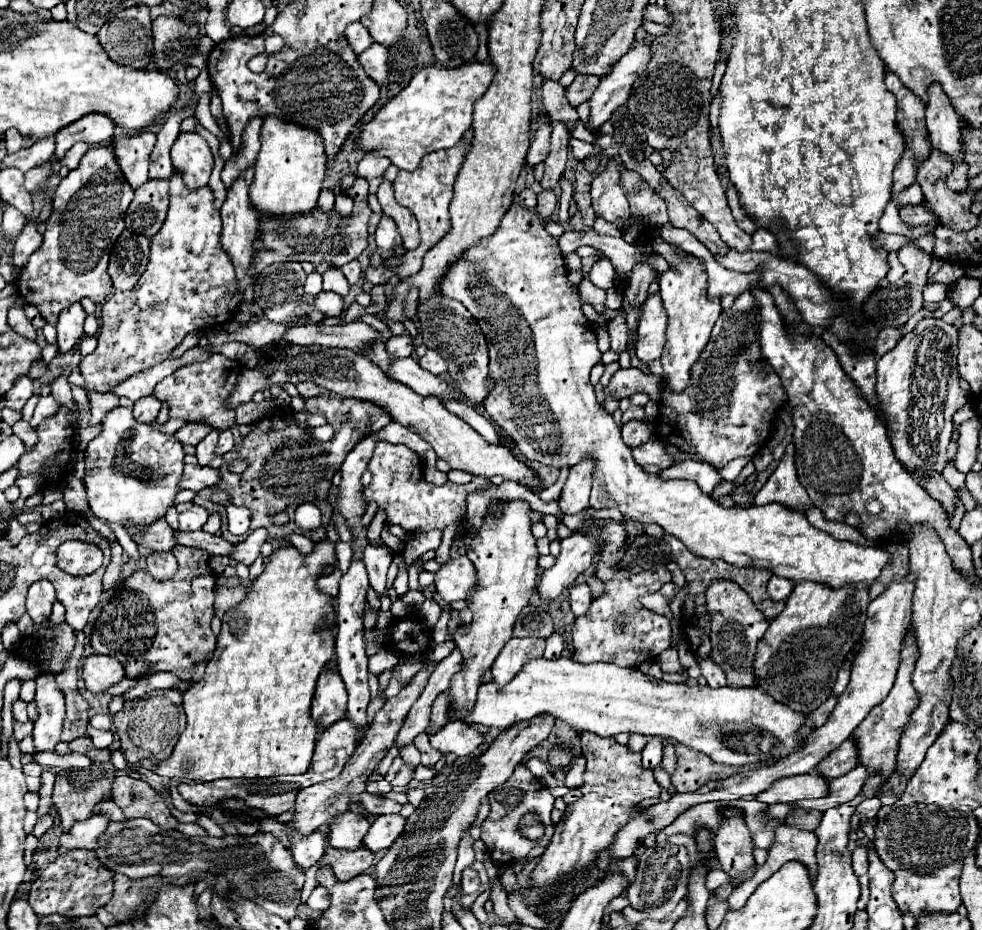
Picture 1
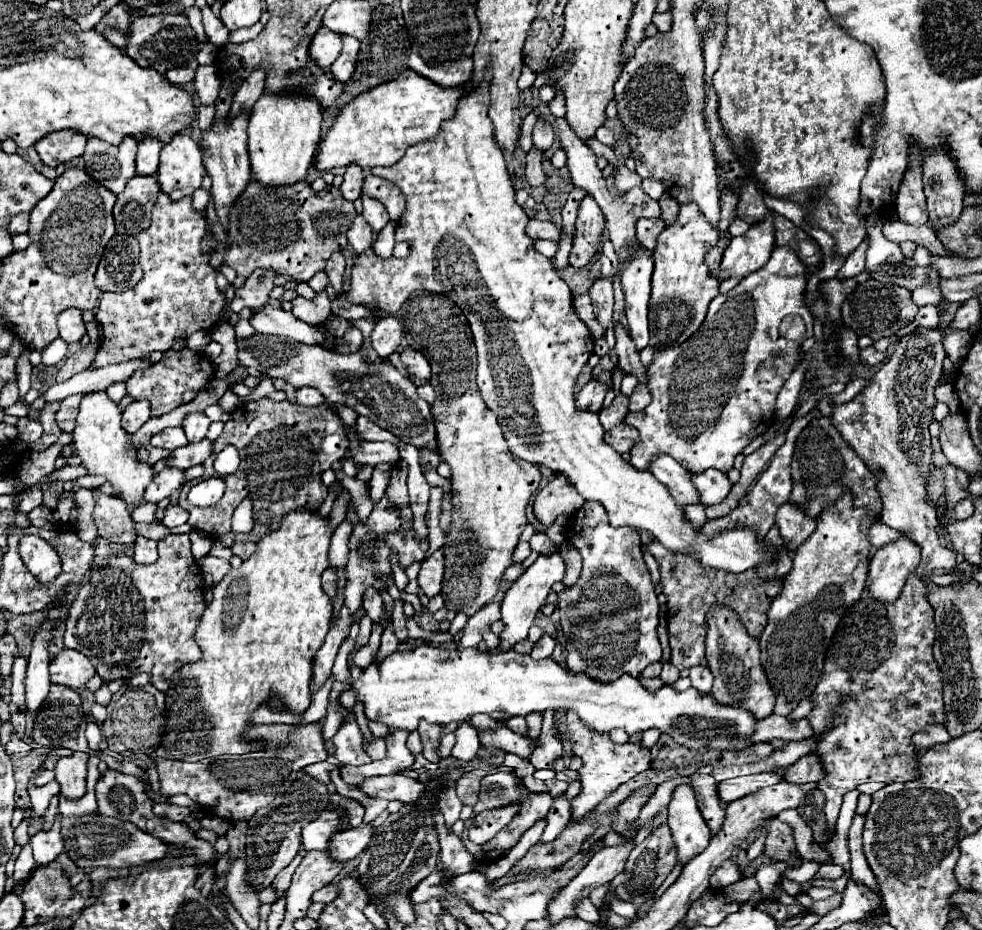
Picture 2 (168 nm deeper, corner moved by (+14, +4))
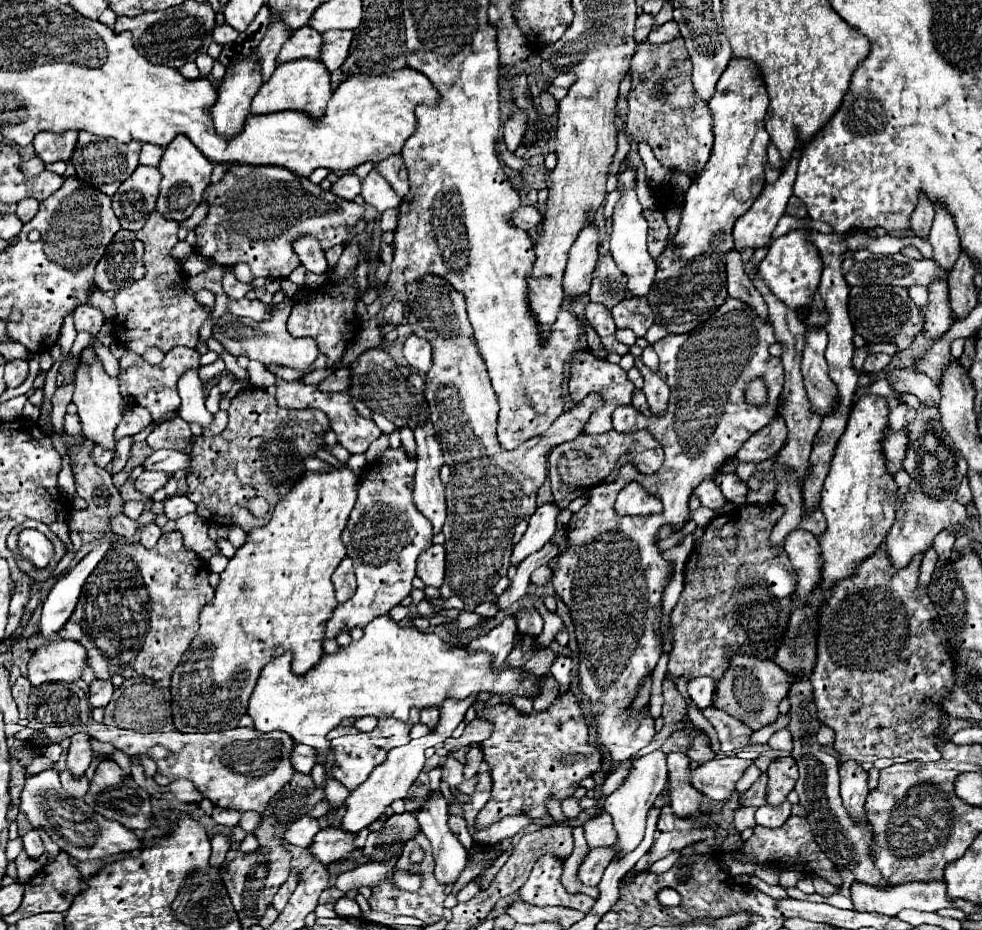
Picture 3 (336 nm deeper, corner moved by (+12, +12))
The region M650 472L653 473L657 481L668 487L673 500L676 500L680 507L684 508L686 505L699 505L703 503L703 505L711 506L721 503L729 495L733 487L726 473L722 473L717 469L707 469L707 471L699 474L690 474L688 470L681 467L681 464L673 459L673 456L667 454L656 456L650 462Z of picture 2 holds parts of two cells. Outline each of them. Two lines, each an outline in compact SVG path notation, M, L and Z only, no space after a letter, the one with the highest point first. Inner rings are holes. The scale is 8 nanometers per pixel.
M667 454L656 456L650 462L650 472L657 481L668 487L673 500L676 500L680 507L702 503L700 494L691 481L690 472L681 467L673 456Z
M707 469L699 474L691 474L691 481L700 494L703 505L711 506L721 503L733 487L726 473L717 469Z

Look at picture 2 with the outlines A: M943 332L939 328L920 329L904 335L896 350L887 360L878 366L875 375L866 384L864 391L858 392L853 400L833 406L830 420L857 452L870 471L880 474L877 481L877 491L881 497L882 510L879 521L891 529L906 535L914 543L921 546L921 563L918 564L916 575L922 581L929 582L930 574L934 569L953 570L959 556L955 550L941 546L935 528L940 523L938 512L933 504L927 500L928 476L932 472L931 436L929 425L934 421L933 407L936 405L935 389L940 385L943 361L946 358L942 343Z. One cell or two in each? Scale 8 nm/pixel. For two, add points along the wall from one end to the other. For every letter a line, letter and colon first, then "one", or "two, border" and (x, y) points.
A: one

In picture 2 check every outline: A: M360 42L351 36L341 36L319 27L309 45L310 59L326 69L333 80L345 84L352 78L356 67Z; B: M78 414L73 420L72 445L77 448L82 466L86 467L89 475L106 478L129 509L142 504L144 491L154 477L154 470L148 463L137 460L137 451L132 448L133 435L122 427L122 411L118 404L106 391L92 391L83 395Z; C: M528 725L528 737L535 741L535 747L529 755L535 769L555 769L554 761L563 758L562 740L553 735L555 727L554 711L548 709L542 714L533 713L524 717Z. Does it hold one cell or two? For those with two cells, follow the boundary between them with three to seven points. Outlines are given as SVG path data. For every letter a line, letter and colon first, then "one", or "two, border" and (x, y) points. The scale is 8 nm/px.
A: two, border (344, 36), (341, 42), (341, 50), (327, 70)
B: one
C: two, border (542, 714), (540, 732), (535, 741)

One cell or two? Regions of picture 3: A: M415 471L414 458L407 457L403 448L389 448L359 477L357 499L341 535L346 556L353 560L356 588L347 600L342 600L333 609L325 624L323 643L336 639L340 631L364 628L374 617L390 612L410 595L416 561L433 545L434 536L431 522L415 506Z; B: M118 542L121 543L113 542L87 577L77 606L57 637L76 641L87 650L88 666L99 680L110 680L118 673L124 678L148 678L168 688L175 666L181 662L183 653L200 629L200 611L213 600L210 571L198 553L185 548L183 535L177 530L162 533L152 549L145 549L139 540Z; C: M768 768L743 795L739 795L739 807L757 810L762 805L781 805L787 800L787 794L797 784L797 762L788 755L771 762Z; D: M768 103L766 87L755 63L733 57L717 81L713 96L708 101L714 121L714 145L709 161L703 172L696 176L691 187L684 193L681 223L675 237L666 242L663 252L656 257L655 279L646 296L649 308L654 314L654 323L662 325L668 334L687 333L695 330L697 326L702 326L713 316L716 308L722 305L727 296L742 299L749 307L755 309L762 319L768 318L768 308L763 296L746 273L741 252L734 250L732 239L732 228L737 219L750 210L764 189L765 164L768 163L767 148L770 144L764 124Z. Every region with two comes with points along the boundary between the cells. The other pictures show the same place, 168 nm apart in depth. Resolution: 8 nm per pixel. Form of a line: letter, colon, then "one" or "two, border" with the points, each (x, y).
A: one
B: one
C: two, border (766, 772), (768, 777), (767, 803)
D: two, border (733, 250), (729, 250), (723, 256), (725, 285), (728, 295)

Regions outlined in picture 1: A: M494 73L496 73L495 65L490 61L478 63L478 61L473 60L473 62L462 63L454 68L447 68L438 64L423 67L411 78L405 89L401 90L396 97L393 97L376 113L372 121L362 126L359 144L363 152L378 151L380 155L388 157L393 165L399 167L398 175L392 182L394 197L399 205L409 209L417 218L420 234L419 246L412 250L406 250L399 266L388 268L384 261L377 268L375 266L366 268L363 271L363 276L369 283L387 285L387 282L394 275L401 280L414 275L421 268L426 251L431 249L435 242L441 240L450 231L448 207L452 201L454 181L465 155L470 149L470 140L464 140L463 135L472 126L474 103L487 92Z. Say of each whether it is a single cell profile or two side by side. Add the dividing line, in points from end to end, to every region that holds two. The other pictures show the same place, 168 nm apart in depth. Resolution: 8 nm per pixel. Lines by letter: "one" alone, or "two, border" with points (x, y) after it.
A: two, border (463, 139), (448, 148), (429, 152), (413, 170), (400, 170)

